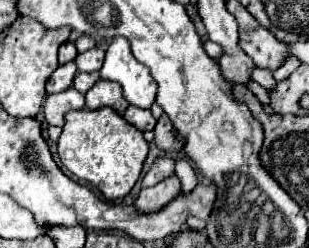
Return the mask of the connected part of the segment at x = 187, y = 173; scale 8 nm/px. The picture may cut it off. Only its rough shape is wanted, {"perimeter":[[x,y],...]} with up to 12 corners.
{"perimeter":[[186,159],[176,161],[175,173],[182,193],[198,183],[195,170]]}

